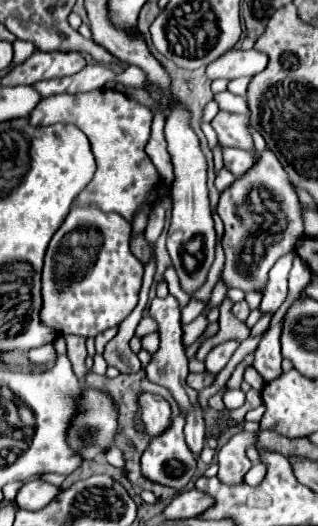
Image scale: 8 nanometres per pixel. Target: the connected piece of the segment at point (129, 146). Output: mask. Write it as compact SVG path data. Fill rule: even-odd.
M98 88L84 94L54 94L40 100L34 112L30 112L30 124L34 126L50 126L56 122L78 124L92 144L96 172L74 200L74 206L96 206L102 212L118 212L128 222L132 222L136 212L148 204L150 192L162 182L158 168L144 152L150 140L152 118L154 114L146 106L112 88Z

